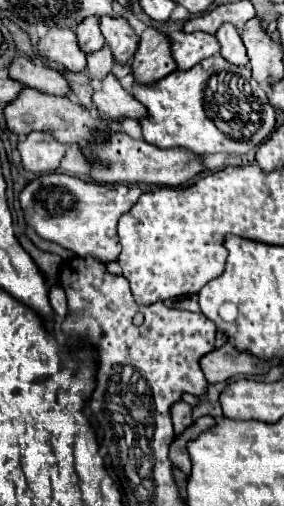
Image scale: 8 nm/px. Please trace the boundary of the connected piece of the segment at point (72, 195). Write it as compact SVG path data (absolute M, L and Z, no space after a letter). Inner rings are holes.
M44 174L44 184L32 180L20 194L20 206L26 218L26 224L32 226L44 240L56 242L76 256L96 256L102 262L114 262L120 254L118 240L118 220L132 208L128 200L128 186L108 186L90 182L84 178L74 178L66 174Z

